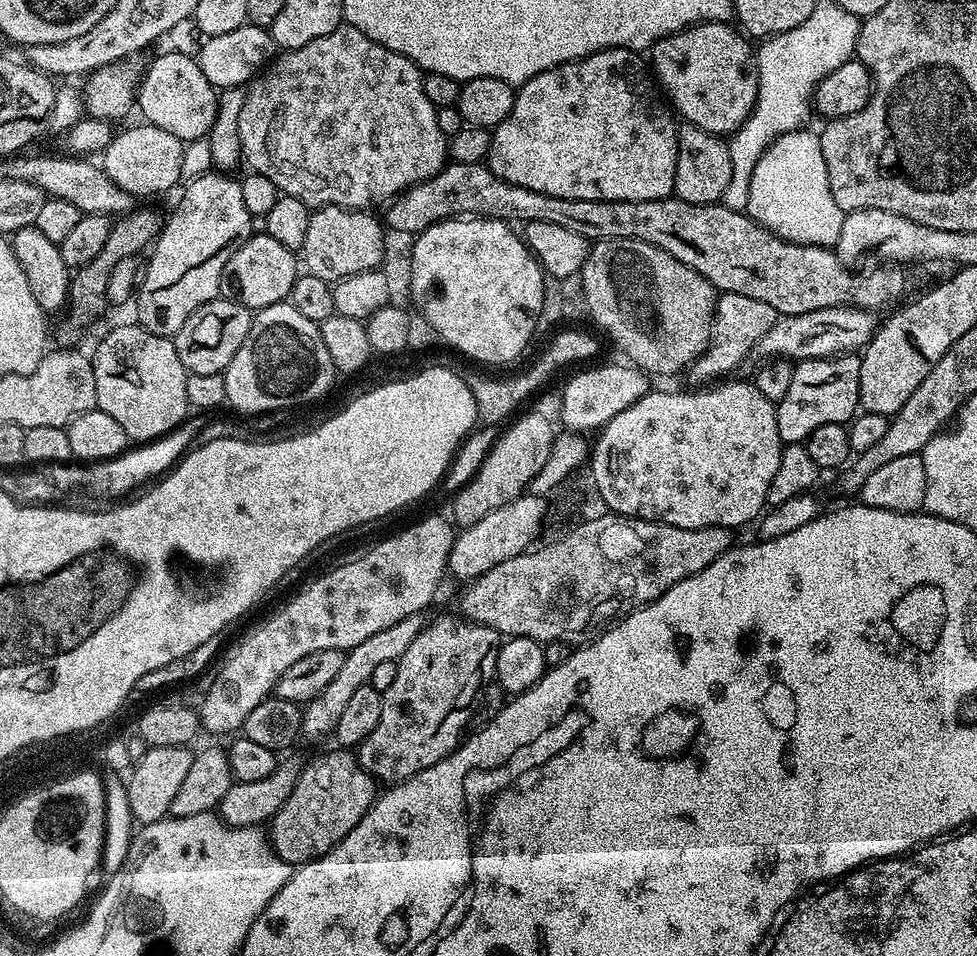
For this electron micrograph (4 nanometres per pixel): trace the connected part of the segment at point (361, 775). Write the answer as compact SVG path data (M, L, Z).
M348 750L324 752L305 763L300 770L300 777L290 790L290 798L276 811L270 821L270 843L272 850L286 863L296 866L302 857L315 858L336 845L376 803L378 784L365 770L357 757Z

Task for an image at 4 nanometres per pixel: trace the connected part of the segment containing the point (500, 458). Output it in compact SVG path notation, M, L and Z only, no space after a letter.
M528 412L521 420L515 420L507 425L509 428L505 432L501 431L497 435L495 444L478 471L473 474L472 480L451 497L457 525L460 523L460 526L467 526L478 522L478 518L486 518L490 510L510 502L516 496L525 495L534 474L546 466L546 458L554 439L551 422L540 412Z

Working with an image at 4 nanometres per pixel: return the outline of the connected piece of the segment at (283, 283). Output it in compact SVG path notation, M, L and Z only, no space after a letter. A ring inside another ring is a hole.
M253 234L226 262L220 279L220 296L253 310L287 301L298 275L296 264L298 268L298 256L293 249L274 242L266 234Z

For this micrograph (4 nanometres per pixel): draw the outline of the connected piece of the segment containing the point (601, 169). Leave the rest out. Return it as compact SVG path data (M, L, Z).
M607 48L601 52L584 56L581 60L571 60L568 64L559 64L556 68L539 72L537 76L530 78L525 84L519 85L516 101L510 110L510 114L492 132L492 145L488 151L486 166L495 176L505 180L507 184L526 186L526 190L538 190L542 194L550 194L567 200L573 200L574 198L590 198L591 200L667 200L674 193L677 131L677 117L674 115L673 109L666 103L645 57L641 53L631 52L629 48Z

